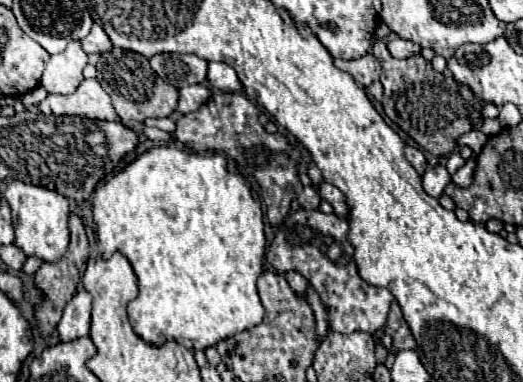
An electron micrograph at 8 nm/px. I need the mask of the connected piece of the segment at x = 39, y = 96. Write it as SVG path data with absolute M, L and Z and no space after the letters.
M39 85L39 87L35 87L33 91L27 91L25 95L21 95L19 99L21 99L21 103L23 103L25 107L33 107L33 105L39 105L45 97L47 97L47 91Z

